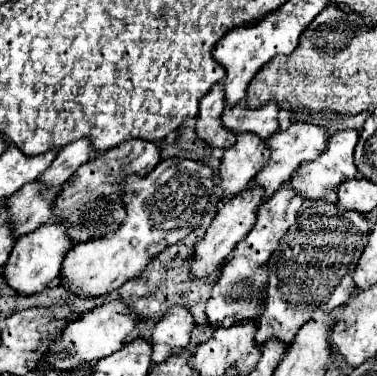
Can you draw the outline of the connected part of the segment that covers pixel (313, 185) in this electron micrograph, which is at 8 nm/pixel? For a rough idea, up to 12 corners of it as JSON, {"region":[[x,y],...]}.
{"region":[[338,130],[320,158],[300,164],[292,186],[326,198],[356,176],[358,130]]}

